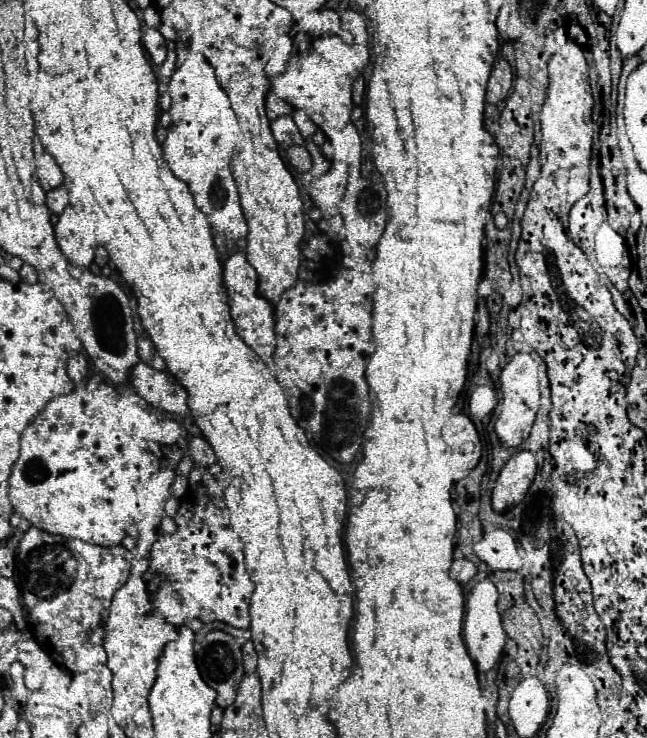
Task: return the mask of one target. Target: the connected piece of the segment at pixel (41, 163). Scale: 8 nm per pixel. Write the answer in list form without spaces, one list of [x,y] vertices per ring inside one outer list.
[[[44,152],[38,162],[36,162],[36,174],[38,174],[38,180],[40,184],[44,186],[44,190],[50,190],[54,186],[60,186],[64,176],[56,164],[56,160],[52,158],[50,152]]]

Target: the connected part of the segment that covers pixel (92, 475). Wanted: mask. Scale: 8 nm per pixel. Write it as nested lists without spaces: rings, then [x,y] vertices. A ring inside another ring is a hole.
[[[102,382],[94,390],[76,388],[70,394],[54,396],[22,432],[20,456],[8,478],[8,494],[16,512],[32,526],[98,546],[116,546],[126,536],[128,526],[144,518],[144,498],[138,492],[138,484],[160,470],[160,458],[142,450],[120,428],[120,402],[122,394],[108,382]]]

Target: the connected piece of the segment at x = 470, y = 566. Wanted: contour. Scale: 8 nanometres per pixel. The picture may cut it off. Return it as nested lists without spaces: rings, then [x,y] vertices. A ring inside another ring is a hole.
[[[458,558],[452,562],[452,570],[450,570],[450,576],[458,582],[466,582],[468,578],[472,578],[476,574],[476,564],[468,558]]]

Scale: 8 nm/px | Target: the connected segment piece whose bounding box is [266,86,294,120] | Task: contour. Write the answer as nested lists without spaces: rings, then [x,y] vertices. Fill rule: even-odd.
[[[270,86],[268,88],[268,94],[266,94],[266,116],[268,120],[276,118],[276,116],[282,116],[282,114],[290,114],[294,108],[286,102],[286,100],[280,100],[276,94],[274,94],[274,88]]]

